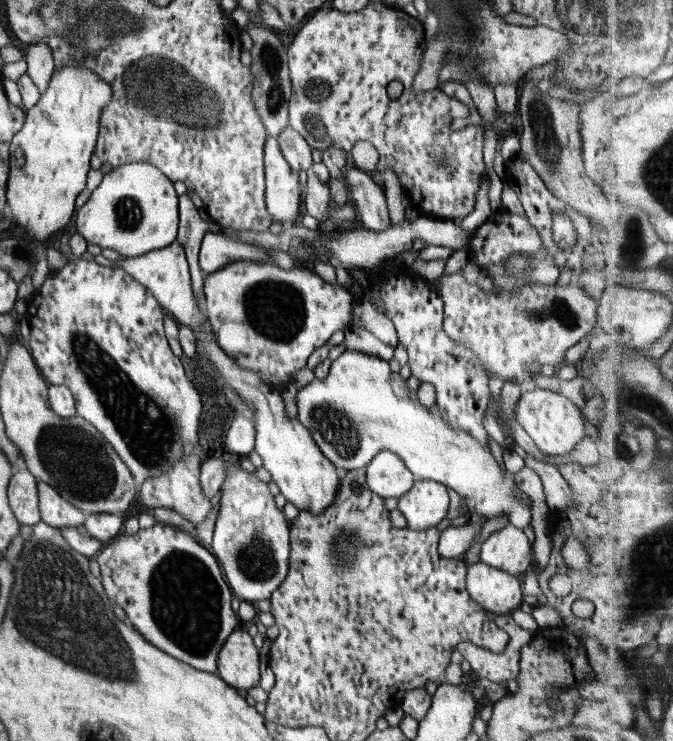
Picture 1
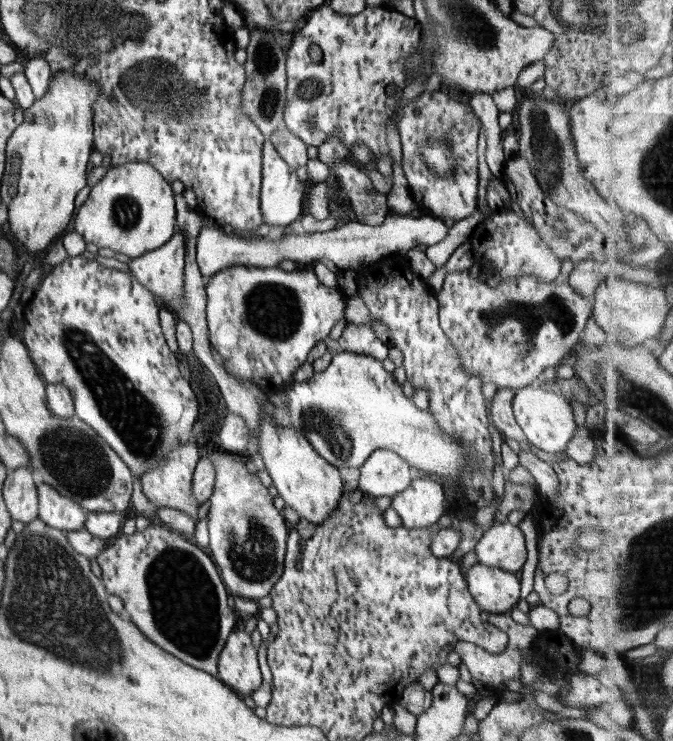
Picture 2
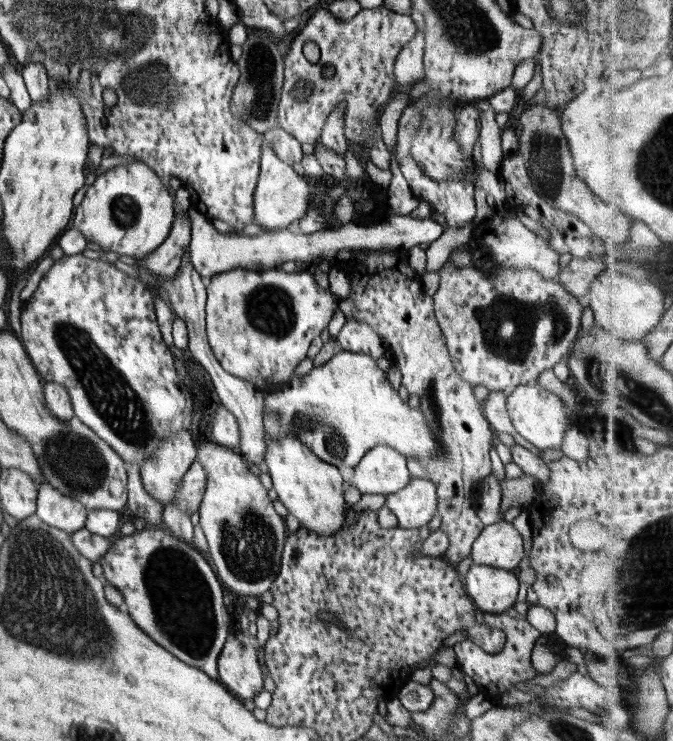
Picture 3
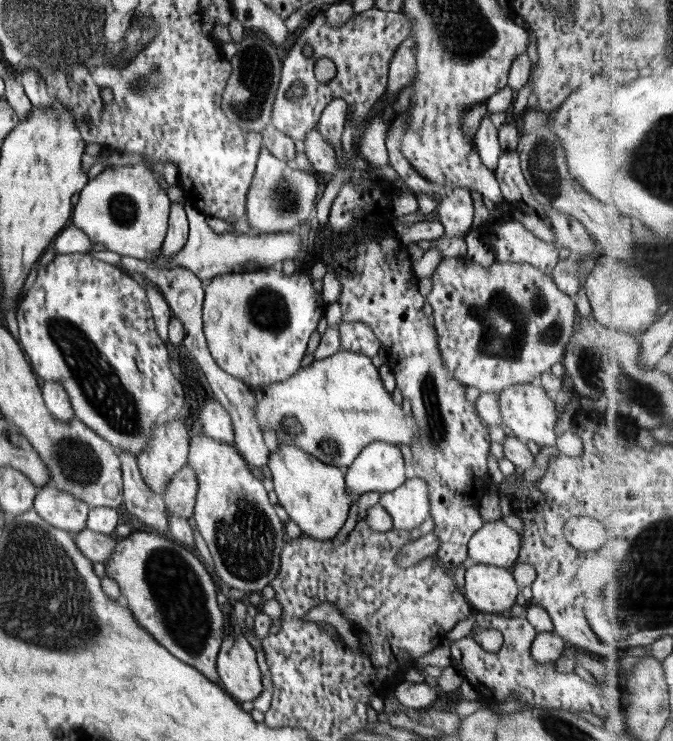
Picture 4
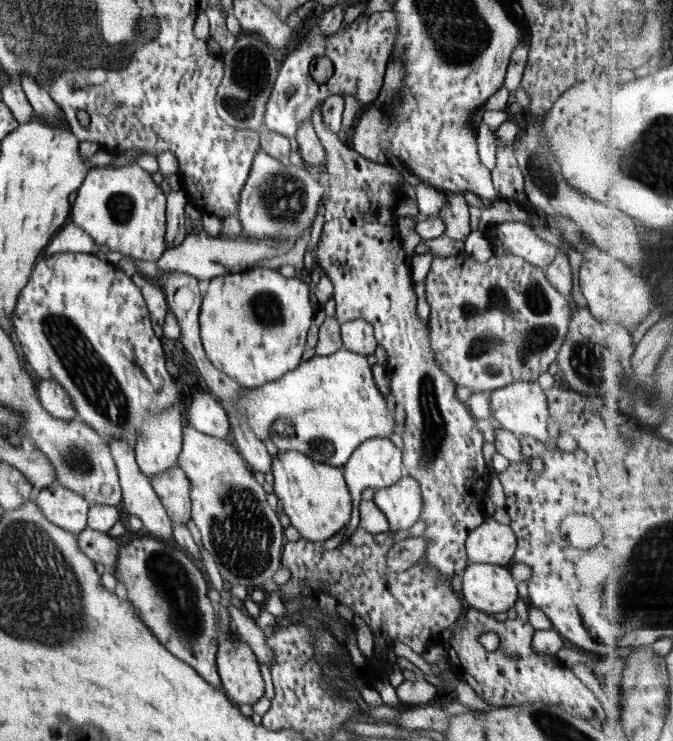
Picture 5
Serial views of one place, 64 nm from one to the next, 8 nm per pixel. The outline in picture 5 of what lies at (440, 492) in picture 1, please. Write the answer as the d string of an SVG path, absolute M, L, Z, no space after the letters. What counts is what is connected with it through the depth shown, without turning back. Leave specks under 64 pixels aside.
M407 474L392 486L375 490L373 502L386 516L390 532L414 526L422 511L419 483Z

